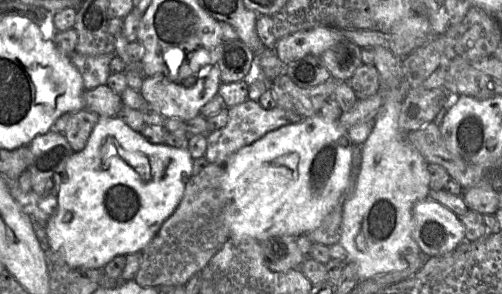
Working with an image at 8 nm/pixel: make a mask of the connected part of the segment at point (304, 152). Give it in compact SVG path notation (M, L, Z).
M320 114L285 125L265 134L235 152L224 165L222 178L223 217L230 238L262 241L271 236L298 237L317 228L336 202L351 187L353 145L339 121L327 121Z

